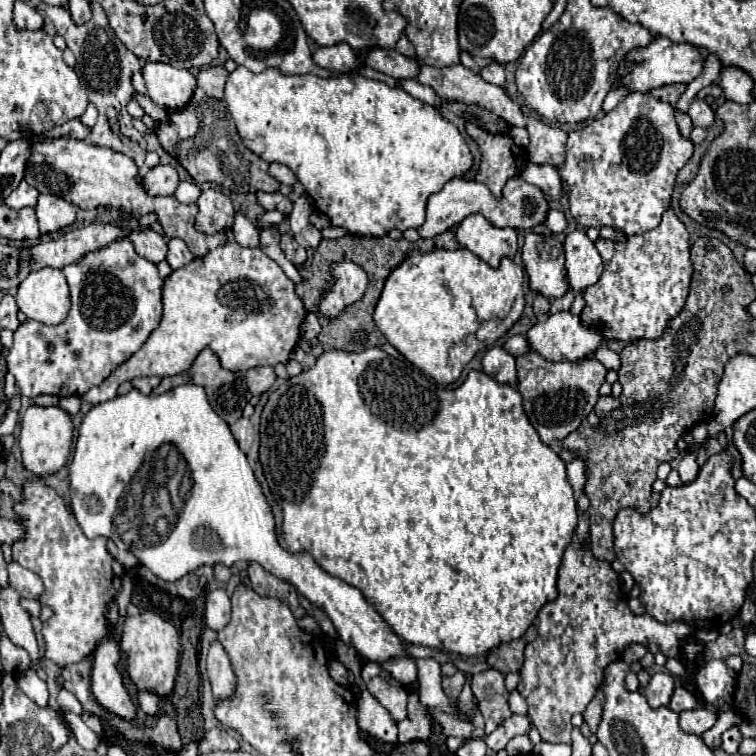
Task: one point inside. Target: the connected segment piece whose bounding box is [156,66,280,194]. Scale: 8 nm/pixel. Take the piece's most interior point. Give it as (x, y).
(202, 137)

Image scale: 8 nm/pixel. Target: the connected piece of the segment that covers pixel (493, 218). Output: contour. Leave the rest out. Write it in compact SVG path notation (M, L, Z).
M514 176L506 182L506 186L502 190L502 198L494 198L492 192L482 182L474 182L474 180L466 180L466 178L454 178L442 188L442 192L436 192L434 196L430 196L428 208L426 208L426 222L422 224L418 234L422 238L434 238L446 230L452 230L466 216L476 214L476 212L480 212L496 228L532 230L534 226L546 222L548 210L550 210L550 204L548 204L546 194L538 186L524 182L520 176Z

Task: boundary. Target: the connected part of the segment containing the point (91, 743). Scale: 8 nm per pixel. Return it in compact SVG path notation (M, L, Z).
M64 710L64 720L68 722L72 734L76 736L78 744L80 744L84 750L94 750L94 748L96 748L96 744L98 744L100 740L98 740L96 734L84 724L84 720L82 720L78 714L74 714L74 712L70 712L70 710Z

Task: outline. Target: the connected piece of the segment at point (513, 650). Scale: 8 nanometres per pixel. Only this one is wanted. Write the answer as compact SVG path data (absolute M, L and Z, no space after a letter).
M530 626L522 638L512 640L510 644L500 644L498 648L490 650L486 662L490 668L502 672L504 676L510 672L518 672L524 660L524 648L528 642L532 642L536 638L536 628Z

